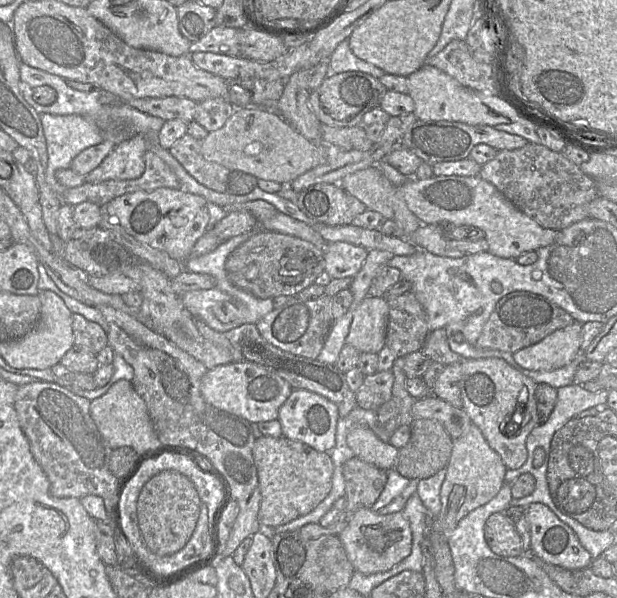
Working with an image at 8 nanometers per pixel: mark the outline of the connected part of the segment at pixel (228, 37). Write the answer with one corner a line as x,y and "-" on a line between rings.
215,26
199,41
192,43
190,51
211,52
230,57
241,57
238,29

